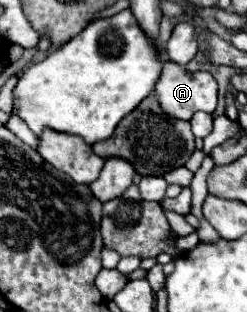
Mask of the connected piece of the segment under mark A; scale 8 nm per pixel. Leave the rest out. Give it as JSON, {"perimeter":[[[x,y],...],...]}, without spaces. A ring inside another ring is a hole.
{"perimeter":[[[165,61],[161,77],[155,85],[155,95],[159,97],[159,103],[165,113],[169,113],[175,119],[189,121],[195,111],[207,111],[207,113],[215,111],[215,107],[217,107],[217,81],[213,79],[211,73],[205,73],[205,71],[191,73],[177,63]]]}

